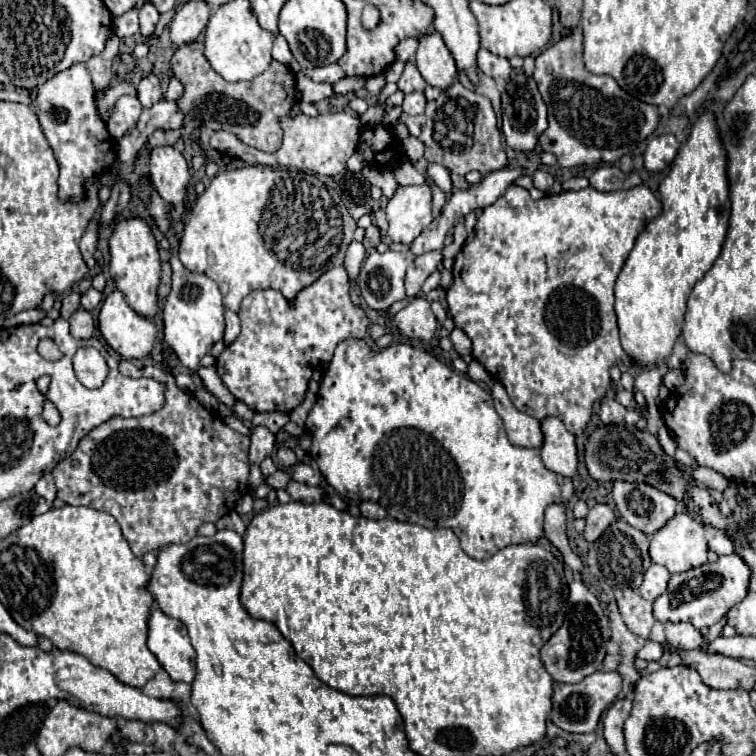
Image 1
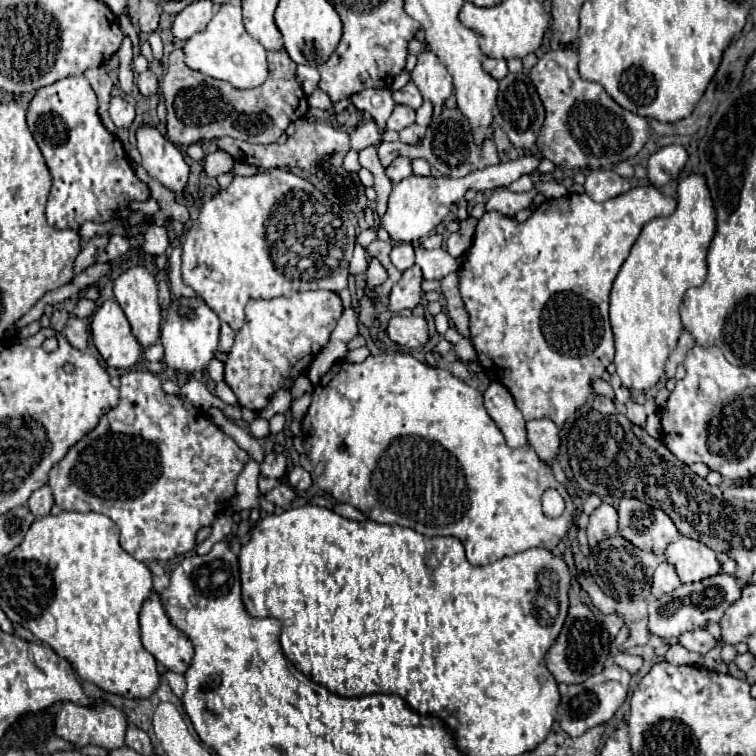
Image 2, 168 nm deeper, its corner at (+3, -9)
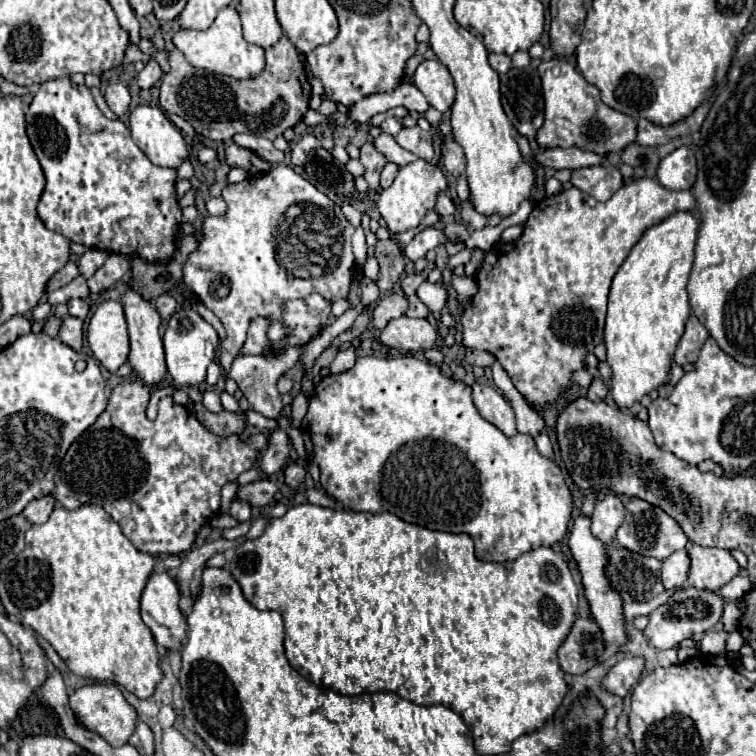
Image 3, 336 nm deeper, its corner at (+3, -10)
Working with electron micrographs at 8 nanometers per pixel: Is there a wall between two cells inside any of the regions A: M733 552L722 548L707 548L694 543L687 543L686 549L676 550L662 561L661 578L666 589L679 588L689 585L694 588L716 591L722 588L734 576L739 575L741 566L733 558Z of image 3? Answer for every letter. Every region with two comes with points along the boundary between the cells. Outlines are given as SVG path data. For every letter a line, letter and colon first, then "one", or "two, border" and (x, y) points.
A: two, border (686, 549), (690, 560), (687, 583)

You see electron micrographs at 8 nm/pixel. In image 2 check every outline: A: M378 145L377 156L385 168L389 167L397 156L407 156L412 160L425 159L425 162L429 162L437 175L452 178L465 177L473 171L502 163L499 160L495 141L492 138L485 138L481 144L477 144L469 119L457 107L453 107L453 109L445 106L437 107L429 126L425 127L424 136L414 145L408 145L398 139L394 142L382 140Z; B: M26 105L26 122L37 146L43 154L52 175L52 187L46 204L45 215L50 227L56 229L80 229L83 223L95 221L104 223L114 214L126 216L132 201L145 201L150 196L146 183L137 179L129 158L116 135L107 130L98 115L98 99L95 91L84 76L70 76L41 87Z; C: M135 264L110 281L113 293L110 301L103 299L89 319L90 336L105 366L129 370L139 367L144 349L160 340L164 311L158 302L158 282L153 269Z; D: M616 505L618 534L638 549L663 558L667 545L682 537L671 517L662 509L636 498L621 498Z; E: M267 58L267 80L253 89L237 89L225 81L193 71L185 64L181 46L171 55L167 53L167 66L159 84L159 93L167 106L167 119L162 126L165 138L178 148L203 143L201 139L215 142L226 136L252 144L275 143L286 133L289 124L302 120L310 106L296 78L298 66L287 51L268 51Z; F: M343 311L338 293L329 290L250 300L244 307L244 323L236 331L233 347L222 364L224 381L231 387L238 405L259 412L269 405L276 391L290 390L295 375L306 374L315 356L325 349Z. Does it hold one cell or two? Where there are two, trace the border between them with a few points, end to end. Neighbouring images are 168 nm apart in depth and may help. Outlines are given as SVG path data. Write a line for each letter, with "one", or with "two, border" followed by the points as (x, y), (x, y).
A: one
B: one
C: two, border (112, 295), (124, 313), (132, 334), (144, 348)
D: one
E: one
F: one

